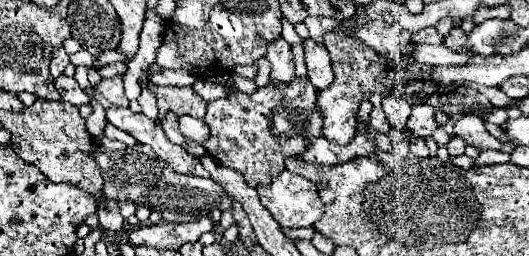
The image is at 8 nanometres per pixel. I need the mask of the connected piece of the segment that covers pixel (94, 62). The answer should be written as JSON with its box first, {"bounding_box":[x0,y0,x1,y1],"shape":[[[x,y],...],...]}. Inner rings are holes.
{"bounding_box":[70,50,98,68],"shape":[[[80,50],[80,52],[72,54],[72,56],[70,56],[70,62],[72,62],[74,66],[86,66],[86,68],[96,68],[96,66],[98,66],[98,58],[92,56],[92,54],[86,52],[86,50]]]}

